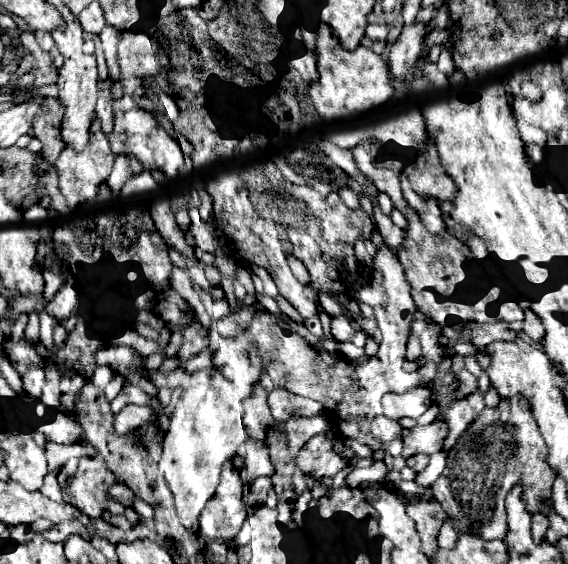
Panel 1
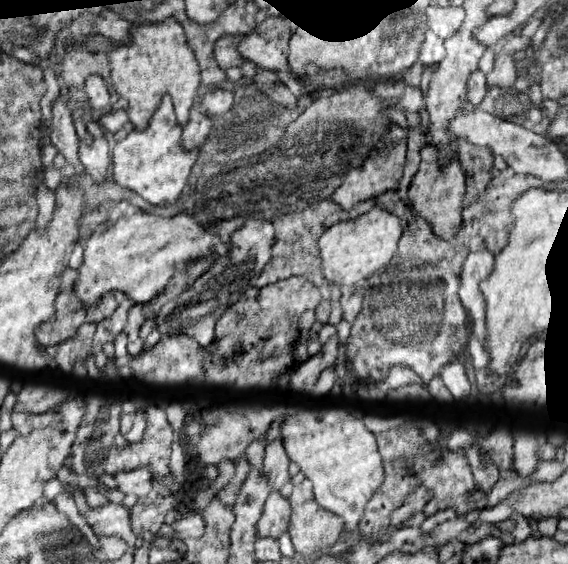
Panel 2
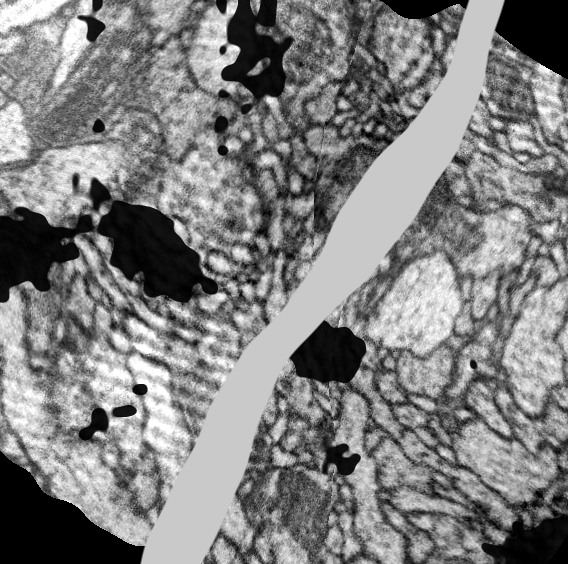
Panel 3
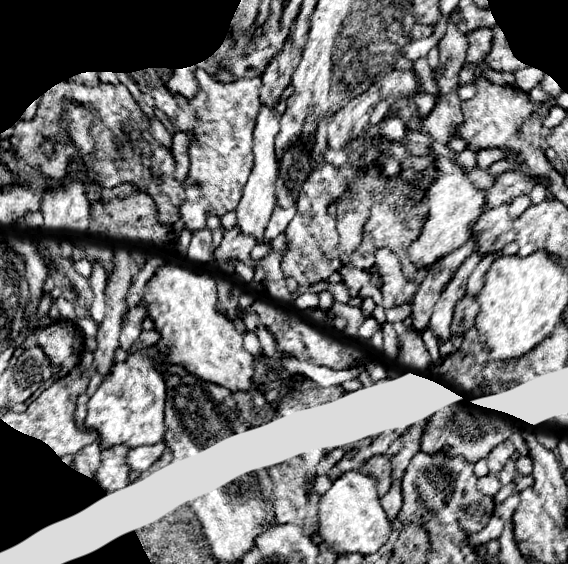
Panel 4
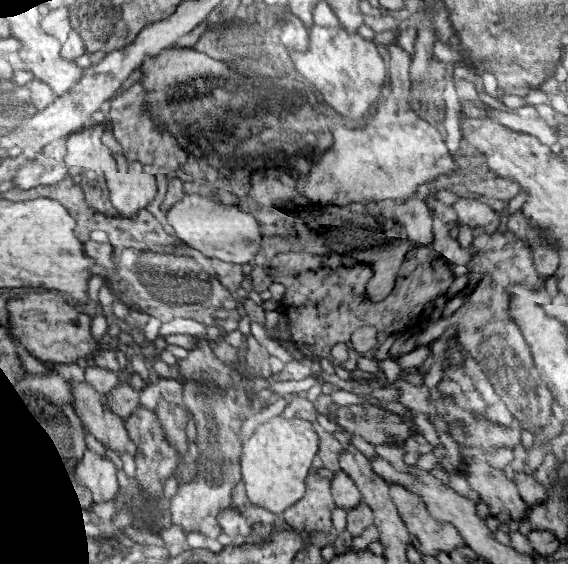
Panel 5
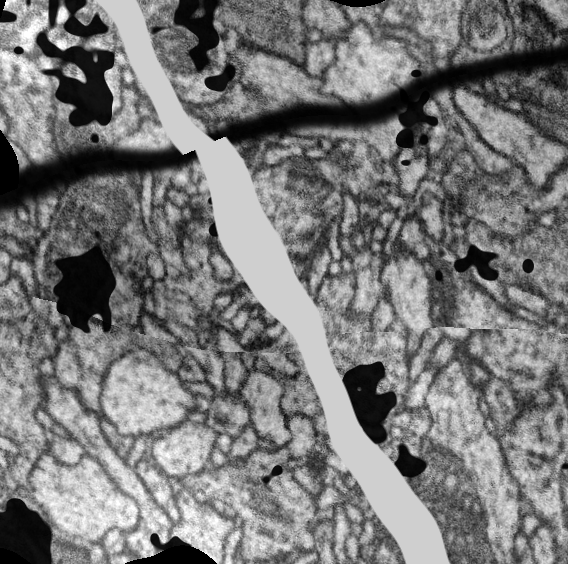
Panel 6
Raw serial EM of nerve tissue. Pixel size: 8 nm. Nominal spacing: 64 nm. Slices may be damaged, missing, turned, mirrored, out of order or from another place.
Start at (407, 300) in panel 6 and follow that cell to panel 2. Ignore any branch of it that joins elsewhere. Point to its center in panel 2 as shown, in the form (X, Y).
(28, 463)

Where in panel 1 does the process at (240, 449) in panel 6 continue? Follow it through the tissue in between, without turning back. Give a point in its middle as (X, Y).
(258, 493)

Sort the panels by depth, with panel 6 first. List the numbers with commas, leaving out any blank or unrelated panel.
6, 4, 3, 5, 2, 1

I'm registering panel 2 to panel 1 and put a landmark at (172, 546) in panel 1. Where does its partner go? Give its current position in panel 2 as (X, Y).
(372, 556)

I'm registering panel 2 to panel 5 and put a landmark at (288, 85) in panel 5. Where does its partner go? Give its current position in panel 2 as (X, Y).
(217, 163)

